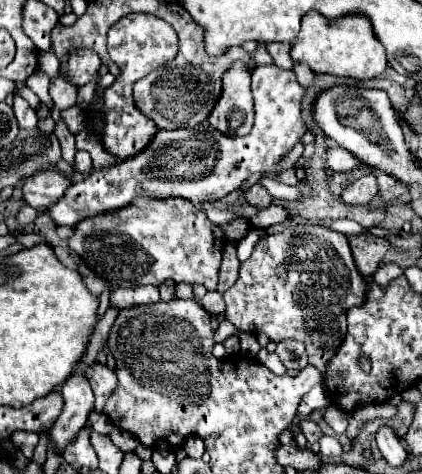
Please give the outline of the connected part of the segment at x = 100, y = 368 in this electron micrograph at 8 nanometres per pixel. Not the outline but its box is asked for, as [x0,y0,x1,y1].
[86,363,116,413]

